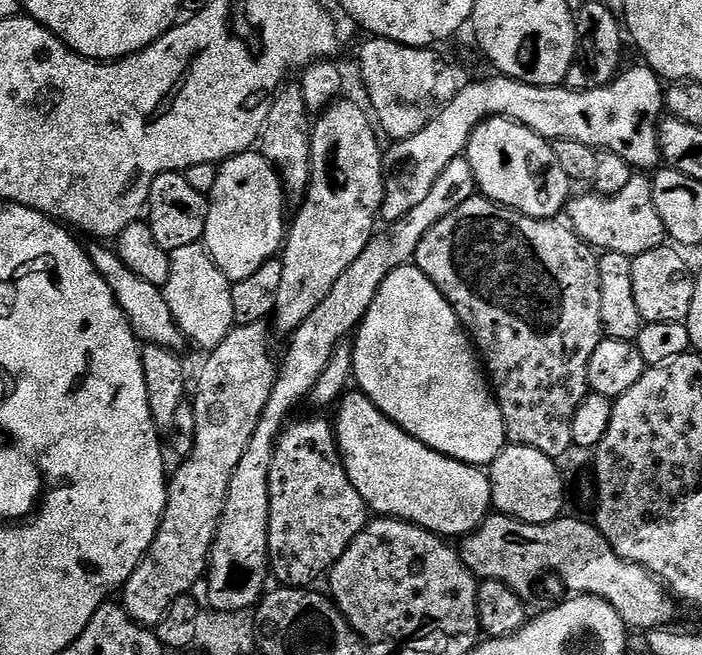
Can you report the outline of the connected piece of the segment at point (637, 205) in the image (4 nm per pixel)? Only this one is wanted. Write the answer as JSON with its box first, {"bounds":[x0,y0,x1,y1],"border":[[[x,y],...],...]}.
{"bounds":[566,174,665,257],"border":[[[634,174],[613,196],[591,195],[569,199],[566,205],[567,223],[585,244],[601,253],[617,252],[635,257],[665,243],[664,223],[654,206],[652,181],[647,175]]]}

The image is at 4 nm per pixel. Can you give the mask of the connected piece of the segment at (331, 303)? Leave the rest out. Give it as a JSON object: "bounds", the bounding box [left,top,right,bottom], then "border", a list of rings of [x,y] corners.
{"bounds":[206,158,476,613],"border":[[[461,158],[450,162],[450,166],[446,166],[444,173],[437,178],[430,192],[426,194],[426,198],[422,198],[422,202],[418,202],[418,206],[414,206],[414,210],[410,210],[410,214],[406,214],[401,220],[395,221],[389,227],[392,228],[389,232],[382,233],[383,231],[381,231],[379,234],[373,235],[371,242],[366,246],[366,250],[362,250],[362,254],[358,254],[358,258],[349,266],[346,274],[342,274],[338,278],[338,282],[334,282],[334,290],[330,290],[330,294],[326,294],[326,298],[316,307],[314,314],[310,314],[310,318],[306,318],[306,322],[302,322],[302,326],[298,326],[296,331],[291,333],[289,340],[292,341],[288,344],[288,353],[285,354],[284,361],[279,361],[275,384],[272,387],[266,409],[263,410],[262,418],[259,419],[259,424],[247,444],[246,453],[243,454],[234,474],[231,476],[230,486],[227,490],[227,500],[224,503],[220,525],[217,528],[217,534],[209,552],[209,562],[206,566],[206,584],[208,580],[206,594],[209,600],[207,603],[211,609],[217,610],[217,612],[232,613],[249,611],[260,602],[267,589],[266,578],[269,579],[270,576],[268,562],[270,462],[273,461],[273,450],[280,433],[283,432],[287,422],[291,419],[289,416],[292,410],[301,402],[302,398],[307,399],[311,395],[319,375],[322,374],[323,370],[326,370],[335,348],[348,336],[347,332],[352,334],[359,329],[360,322],[370,310],[376,292],[382,286],[384,279],[395,268],[400,268],[403,264],[413,263],[416,251],[424,235],[438,221],[449,216],[459,204],[470,199],[476,191],[476,179],[470,170],[467,159]]]}

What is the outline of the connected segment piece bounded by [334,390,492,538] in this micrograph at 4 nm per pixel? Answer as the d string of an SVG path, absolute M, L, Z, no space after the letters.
M352 390L347 393L339 401L338 409L340 413L337 414L336 420L334 419L334 427L336 429L336 445L340 448L340 459L344 461L344 469L350 478L350 482L354 486L354 490L358 490L358 494L364 499L365 504L373 513L379 514L384 518L395 518L398 520L406 520L413 524L417 524L420 528L425 528L428 532L434 532L441 538L463 538L468 533L473 532L481 522L484 521L485 516L489 515L492 508L492 482L489 473L483 467L475 464L463 464L449 456L443 456L441 452L434 451L430 446L426 446L422 442L418 442L409 432L401 430L396 423L390 418L386 418L382 414L382 410L378 410L378 406L374 406L374 402L370 397L365 396L359 390Z

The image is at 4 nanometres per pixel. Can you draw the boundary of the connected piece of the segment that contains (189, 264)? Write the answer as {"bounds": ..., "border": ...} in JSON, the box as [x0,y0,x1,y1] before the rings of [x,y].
{"bounds":[162,243,234,350],"border":[[[203,243],[182,246],[182,250],[174,250],[170,255],[170,278],[162,286],[170,314],[191,343],[193,340],[205,350],[218,347],[234,327],[232,284],[208,255],[208,249]]]}

